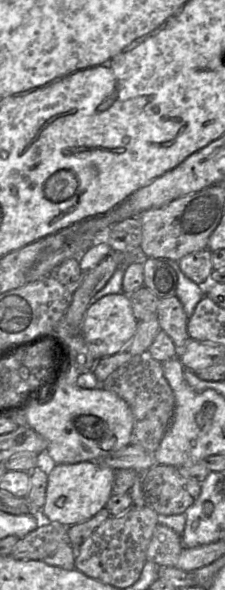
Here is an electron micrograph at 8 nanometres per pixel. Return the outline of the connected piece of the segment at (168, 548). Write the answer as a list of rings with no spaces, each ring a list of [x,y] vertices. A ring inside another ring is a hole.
[[[158,523],[147,547],[146,557],[160,567],[176,567],[183,547],[181,535]]]

